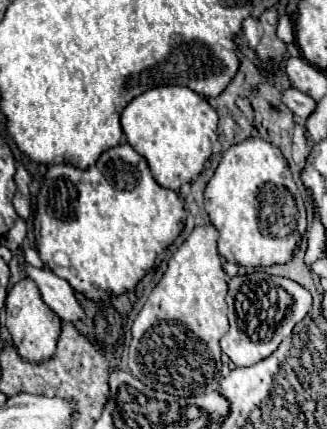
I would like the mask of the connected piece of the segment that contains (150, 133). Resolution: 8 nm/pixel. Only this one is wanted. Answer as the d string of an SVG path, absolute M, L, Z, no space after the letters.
M155 87L145 91L143 95L135 97L121 113L121 127L123 133L129 141L129 145L147 159L149 169L153 179L171 191L179 191L179 187L183 183L191 183L205 167L207 159L211 157L211 149L213 143L217 141L217 113L215 109L203 99L199 97L195 91L187 89L187 87Z

